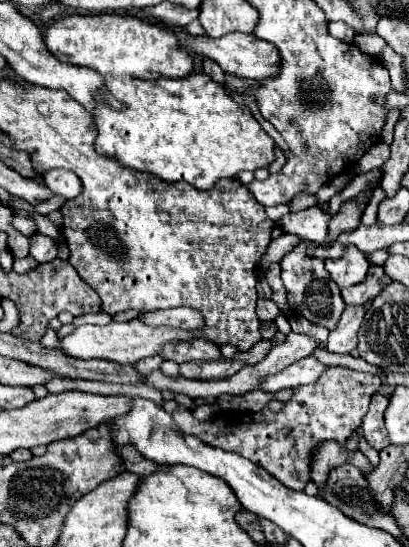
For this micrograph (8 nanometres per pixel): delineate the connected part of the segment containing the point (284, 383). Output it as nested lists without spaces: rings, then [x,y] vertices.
[[[307,356],[305,360],[291,364],[283,372],[279,372],[275,376],[267,376],[261,384],[261,390],[279,392],[283,388],[297,388],[301,384],[313,384],[325,370],[327,370],[327,366],[321,364],[315,356]]]

